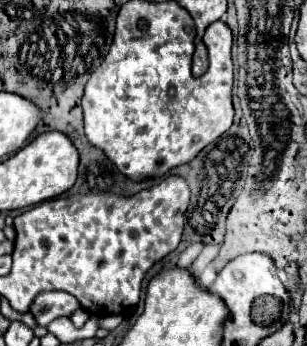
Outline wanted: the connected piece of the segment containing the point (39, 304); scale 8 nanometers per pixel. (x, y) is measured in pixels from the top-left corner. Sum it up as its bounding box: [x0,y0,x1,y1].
[32,291,80,327]

